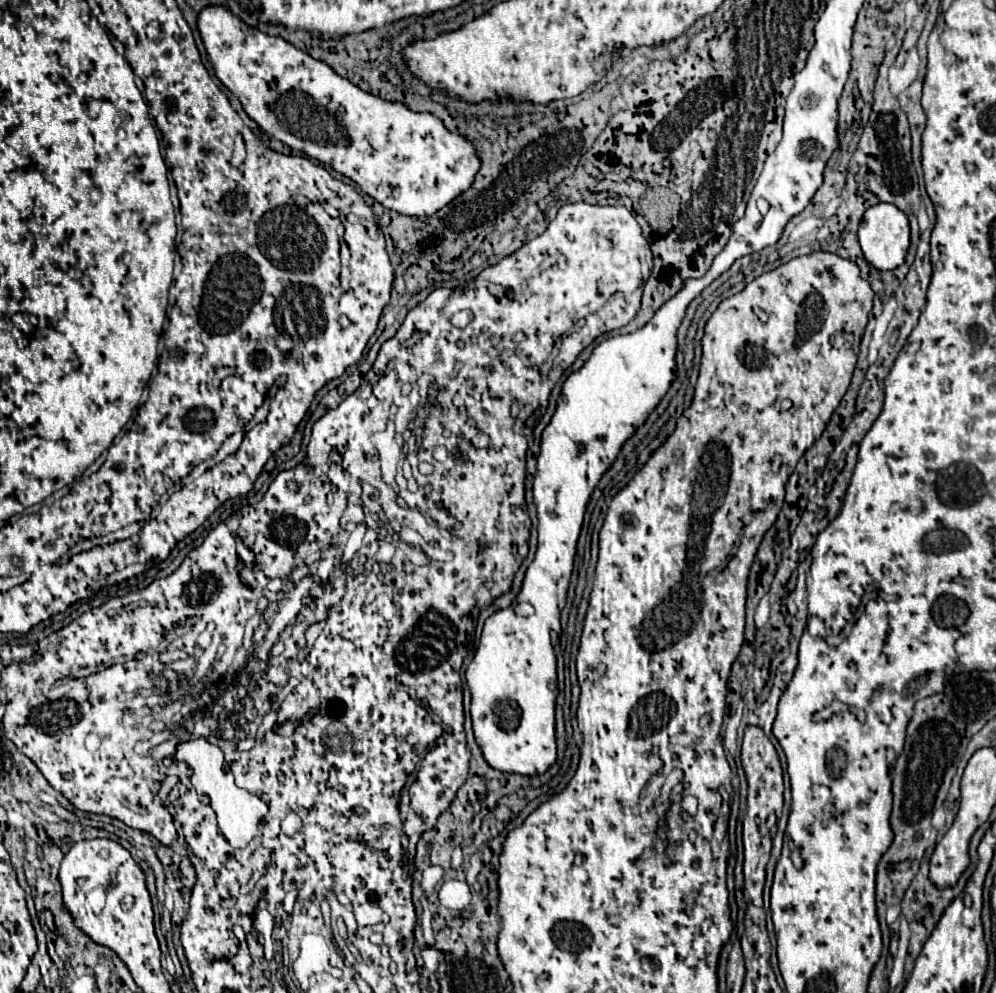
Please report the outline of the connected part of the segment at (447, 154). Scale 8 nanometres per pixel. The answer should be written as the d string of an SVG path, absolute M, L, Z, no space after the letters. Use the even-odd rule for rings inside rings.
M204 6L198 14L198 30L218 80L242 102L244 112L268 136L332 166L388 210L408 216L432 216L470 188L480 168L474 146L466 138L448 132L436 116L412 112L400 102L386 102L360 90L350 80L338 76L328 64L314 60L284 38L260 30L246 30L242 20L226 6Z

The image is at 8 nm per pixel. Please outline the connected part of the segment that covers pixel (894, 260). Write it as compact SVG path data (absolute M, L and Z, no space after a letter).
M880 202L876 206L870 206L860 222L858 240L862 246L862 252L866 260L878 268L878 270L894 270L900 264L904 264L908 246L910 246L910 224L902 210L898 210L894 204Z

